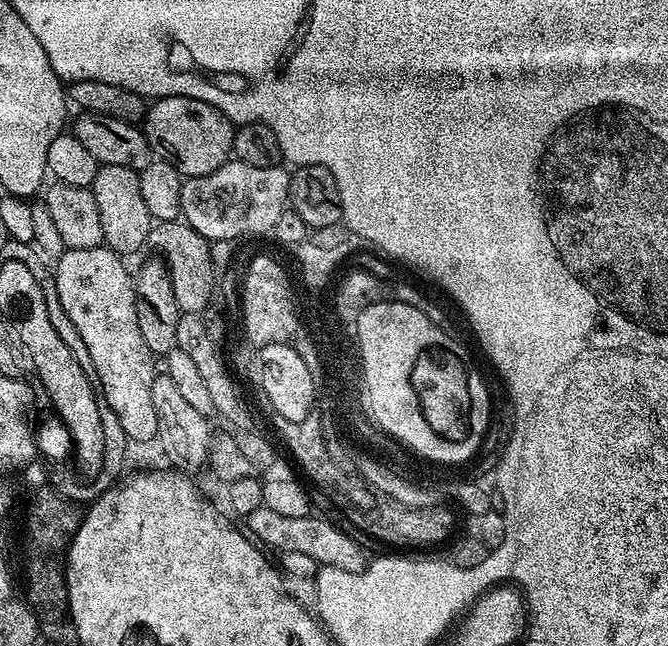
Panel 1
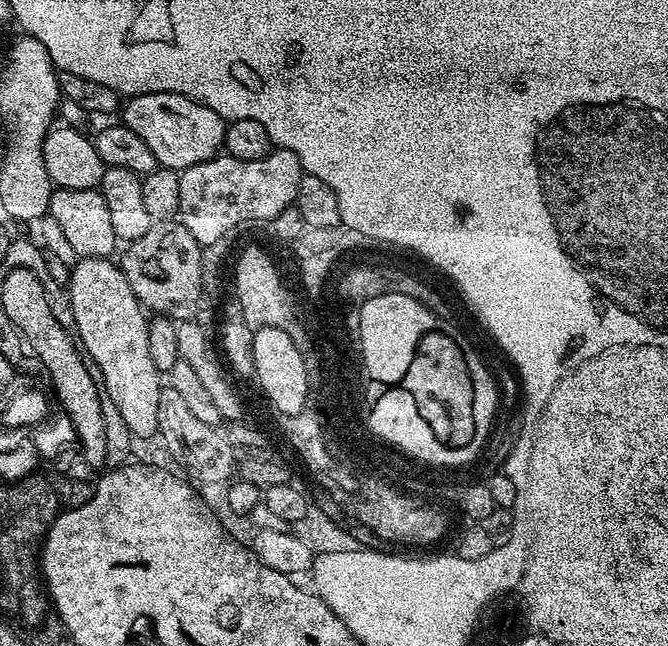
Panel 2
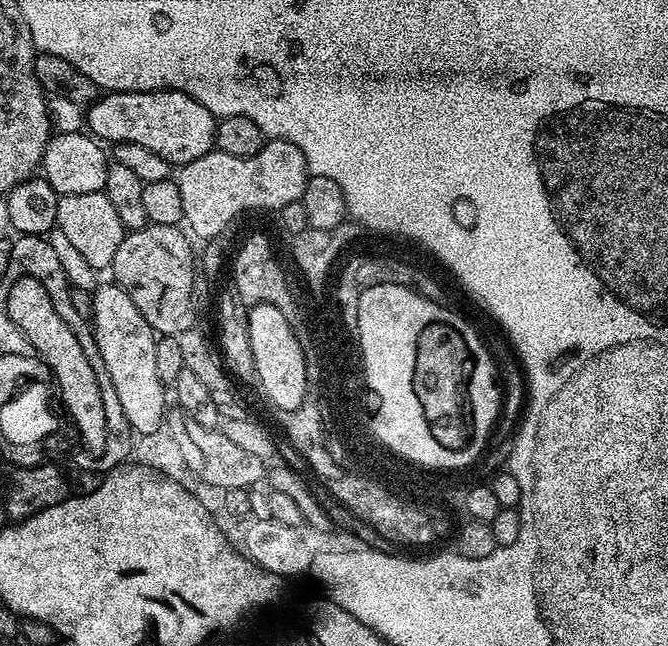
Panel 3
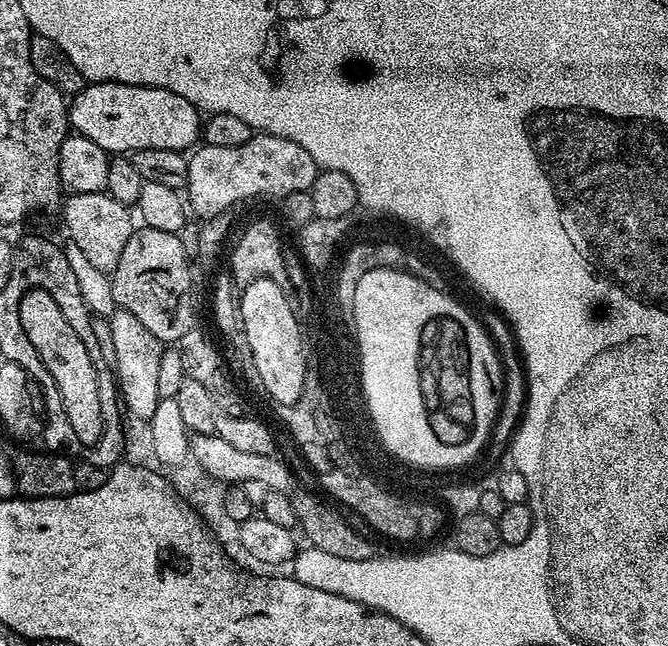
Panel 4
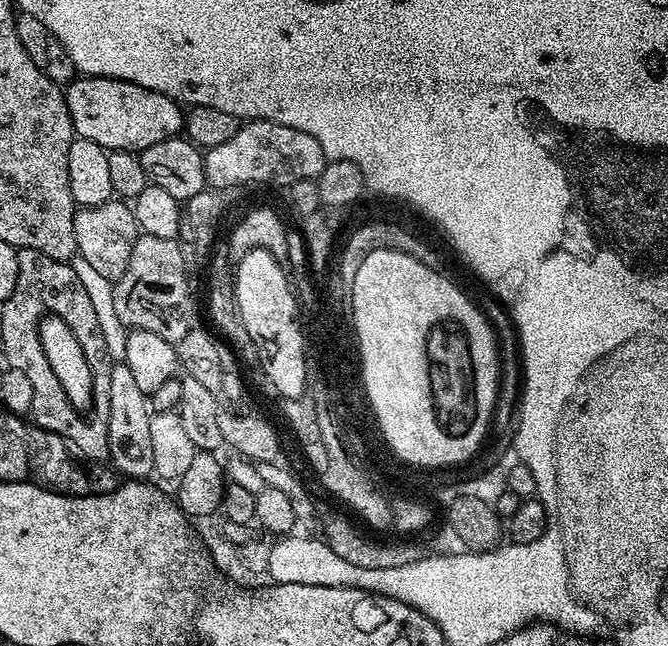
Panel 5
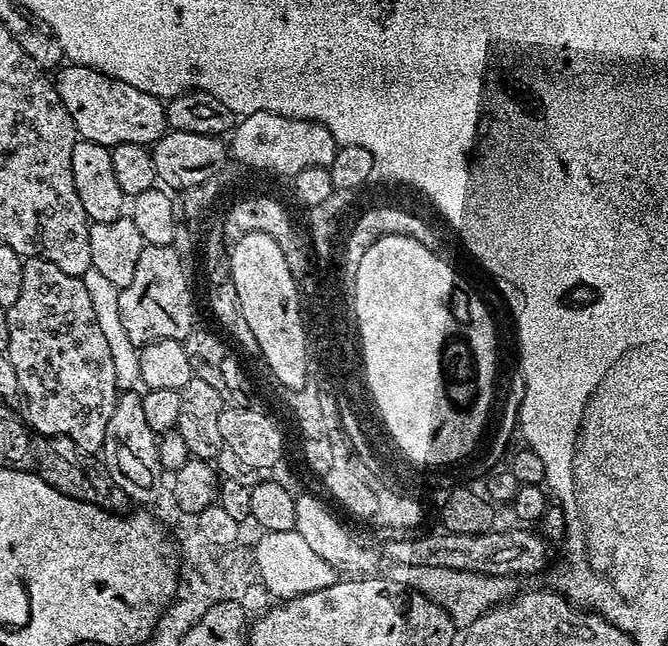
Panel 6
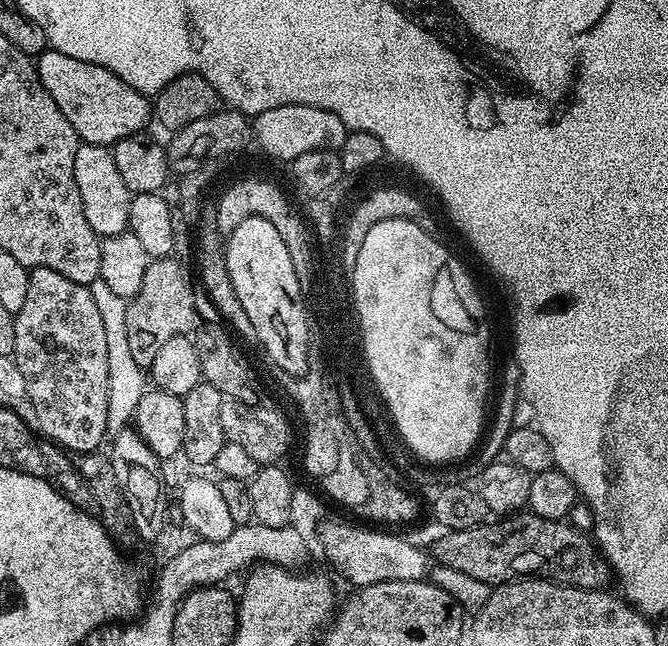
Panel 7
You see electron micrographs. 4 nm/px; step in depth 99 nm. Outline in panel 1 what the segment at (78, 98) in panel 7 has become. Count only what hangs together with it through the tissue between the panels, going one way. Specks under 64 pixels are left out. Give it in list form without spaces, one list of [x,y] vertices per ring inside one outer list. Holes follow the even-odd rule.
[[[161,96],[153,99],[142,121],[142,131],[152,147],[153,157],[170,162],[184,178],[210,174],[232,156],[232,121],[214,106],[198,102],[198,98]]]

